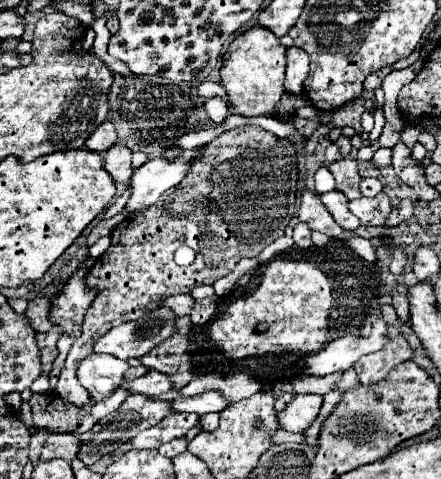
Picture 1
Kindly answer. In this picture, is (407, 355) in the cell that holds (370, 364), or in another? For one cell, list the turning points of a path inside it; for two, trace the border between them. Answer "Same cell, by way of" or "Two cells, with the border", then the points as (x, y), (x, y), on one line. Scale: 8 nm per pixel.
Same cell, by way of (388, 355)

